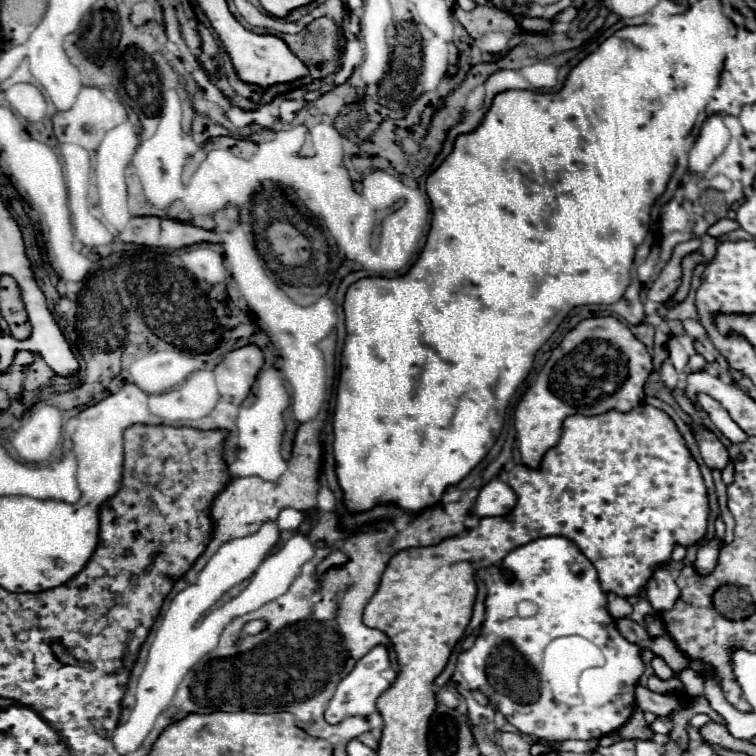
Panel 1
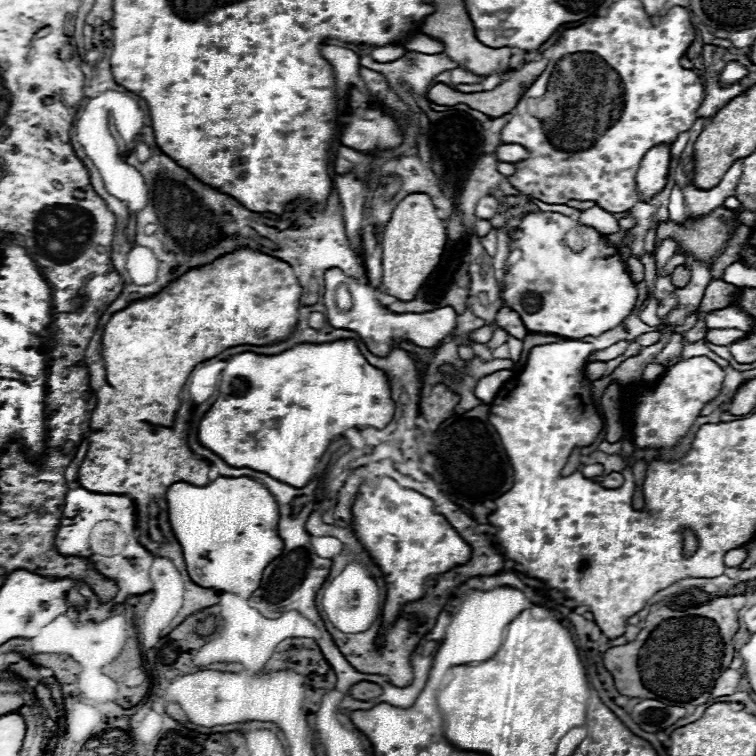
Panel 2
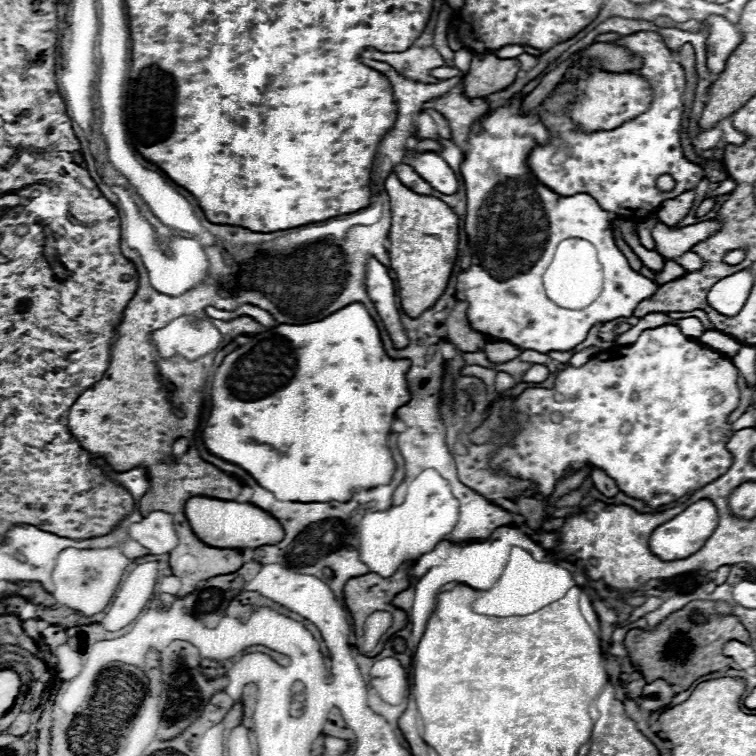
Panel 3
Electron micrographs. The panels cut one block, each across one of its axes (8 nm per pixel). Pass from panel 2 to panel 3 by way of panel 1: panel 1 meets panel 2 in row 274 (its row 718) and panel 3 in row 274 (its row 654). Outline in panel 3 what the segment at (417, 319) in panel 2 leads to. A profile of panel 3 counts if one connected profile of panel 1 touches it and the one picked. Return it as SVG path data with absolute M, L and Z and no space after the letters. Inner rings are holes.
M368 258L364 286L368 290L368 296L378 312L378 316L382 318L382 322L386 326L394 346L406 348L410 344L410 340L408 340L408 334L400 322L400 310L396 306L394 282L388 276L388 270L376 258Z

